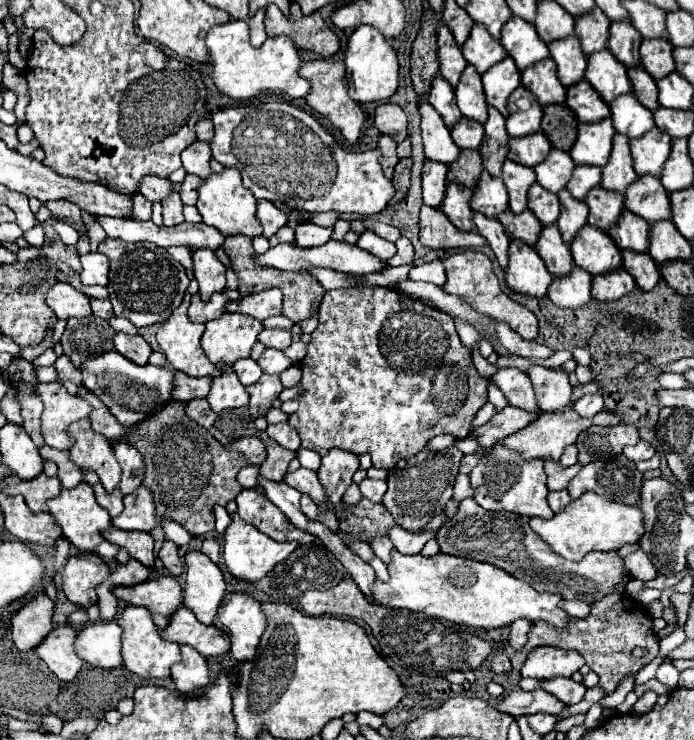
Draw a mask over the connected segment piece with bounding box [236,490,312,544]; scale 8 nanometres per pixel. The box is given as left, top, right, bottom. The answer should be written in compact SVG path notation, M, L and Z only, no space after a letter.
M242 490L242 494L236 498L238 502L238 514L244 522L256 526L260 532L270 536L276 542L300 542L308 544L312 542L312 536L290 524L286 520L286 514L278 510L278 506L270 504L268 498L258 494L256 490Z

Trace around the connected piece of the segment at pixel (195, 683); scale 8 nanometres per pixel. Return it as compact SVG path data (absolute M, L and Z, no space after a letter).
M180 646L182 660L172 666L172 680L180 694L194 694L198 688L208 684L206 658L200 656L192 646Z

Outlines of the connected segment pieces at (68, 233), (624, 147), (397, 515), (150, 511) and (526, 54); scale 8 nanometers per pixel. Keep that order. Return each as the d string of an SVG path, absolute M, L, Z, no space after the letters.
M48 219L46 221L50 224L60 236L60 239L67 245L75 245L79 239L79 234L72 227L62 224L61 222L53 221Z
M614 134L612 152L608 164L602 168L602 182L600 186L614 192L624 192L628 184L636 180L636 172L632 166L632 156L628 148L628 136Z
M456 446L440 452L422 450L416 456L408 458L406 468L394 470L392 474L388 474L386 478L388 490L384 494L382 504L386 506L386 510L392 514L394 522L400 528L418 534L434 516L442 512L442 506L452 498L452 486L454 486L454 478L458 474L462 456L464 454Z
M140 486L134 494L124 496L124 512L112 518L112 526L124 528L124 530L150 532L158 522L154 510L156 506L150 492L144 486Z
M512 16L504 24L500 42L506 48L506 52L516 60L520 70L524 70L524 68L532 66L534 62L540 62L540 60L550 56L548 46L538 36L536 28L518 16Z

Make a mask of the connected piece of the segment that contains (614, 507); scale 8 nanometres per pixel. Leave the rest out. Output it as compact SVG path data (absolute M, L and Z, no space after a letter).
M586 492L582 498L572 500L564 506L554 518L530 518L530 528L562 558L566 560L582 560L588 552L600 550L610 552L618 550L624 544L634 544L644 534L642 512L638 506L624 506L594 492Z

